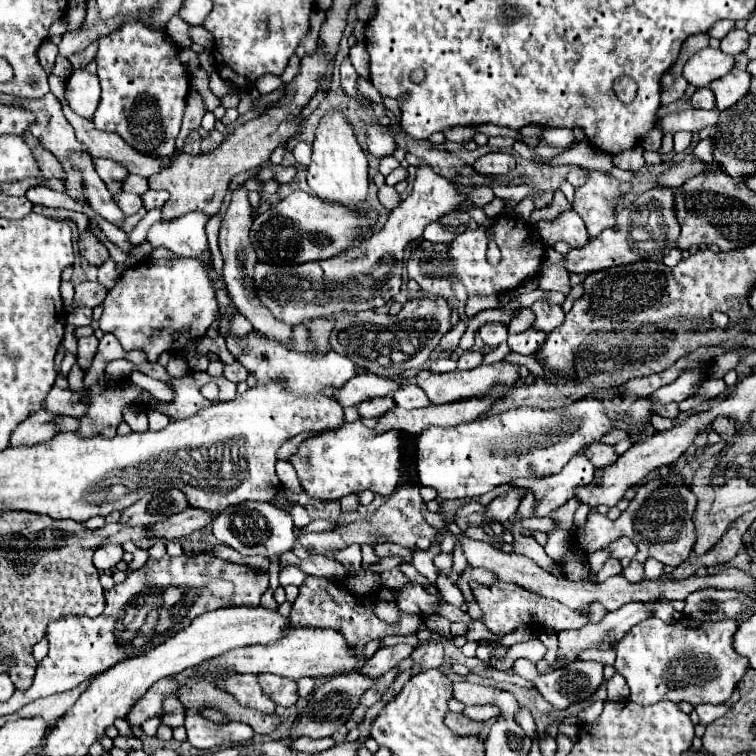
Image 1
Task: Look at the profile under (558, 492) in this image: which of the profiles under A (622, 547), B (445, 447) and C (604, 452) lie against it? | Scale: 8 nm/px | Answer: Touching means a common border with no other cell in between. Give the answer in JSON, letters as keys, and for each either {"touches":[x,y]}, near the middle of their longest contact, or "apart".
{"A":"apart","B":{"touches":[549,474]},"C":{"touches":[588,459]}}

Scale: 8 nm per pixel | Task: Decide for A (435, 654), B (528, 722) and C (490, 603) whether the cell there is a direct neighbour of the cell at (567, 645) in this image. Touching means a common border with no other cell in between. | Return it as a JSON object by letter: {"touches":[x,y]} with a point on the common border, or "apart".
{"A":"apart","B":"apart","C":{"touches":[574,628]}}

